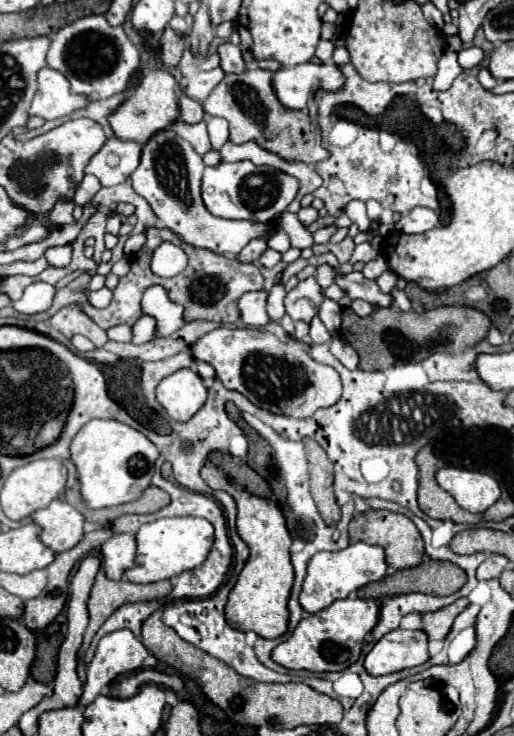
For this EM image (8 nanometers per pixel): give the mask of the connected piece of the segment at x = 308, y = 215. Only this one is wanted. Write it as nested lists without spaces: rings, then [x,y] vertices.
[[[306,207],[306,209],[298,211],[298,219],[300,219],[300,223],[304,227],[308,227],[308,225],[312,225],[312,223],[318,221],[318,211],[314,207]]]

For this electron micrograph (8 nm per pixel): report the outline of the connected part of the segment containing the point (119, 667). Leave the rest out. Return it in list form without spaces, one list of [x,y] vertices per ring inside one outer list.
[[[120,629],[120,631],[114,631],[112,635],[102,637],[100,643],[98,643],[98,647],[96,647],[94,659],[92,659],[90,665],[88,665],[86,685],[84,685],[84,693],[82,693],[82,697],[80,697],[80,705],[86,707],[88,703],[92,703],[92,699],[96,699],[98,695],[106,693],[104,689],[108,689],[116,677],[128,675],[128,673],[132,673],[132,671],[138,671],[148,655],[150,655],[150,653],[148,653],[146,647],[142,645],[142,641],[136,639],[136,635],[132,635],[132,631],[128,631],[128,629]]]

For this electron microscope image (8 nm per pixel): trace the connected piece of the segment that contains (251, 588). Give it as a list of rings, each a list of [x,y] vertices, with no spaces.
[[[208,463],[202,469],[202,479],[212,489],[228,491],[238,503],[238,533],[250,547],[250,557],[238,575],[234,589],[230,591],[226,605],[226,621],[232,629],[238,631],[254,631],[264,639],[276,639],[288,631],[290,611],[288,611],[288,595],[294,583],[294,567],[290,563],[290,545],[292,537],[286,529],[284,515],[278,507],[276,497],[256,497],[242,487],[236,487],[216,465]]]

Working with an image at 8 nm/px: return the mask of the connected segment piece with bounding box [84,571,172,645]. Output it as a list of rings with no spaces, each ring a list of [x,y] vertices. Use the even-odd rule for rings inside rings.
[[[104,571],[98,573],[96,583],[90,591],[90,601],[88,601],[88,613],[90,613],[90,623],[84,633],[84,643],[90,645],[90,639],[96,635],[96,631],[102,627],[102,623],[116,611],[116,607],[122,607],[124,603],[142,603],[142,601],[154,601],[162,599],[172,591],[170,581],[158,581],[158,583],[148,583],[148,585],[136,585],[126,579],[120,581],[110,581]]]

